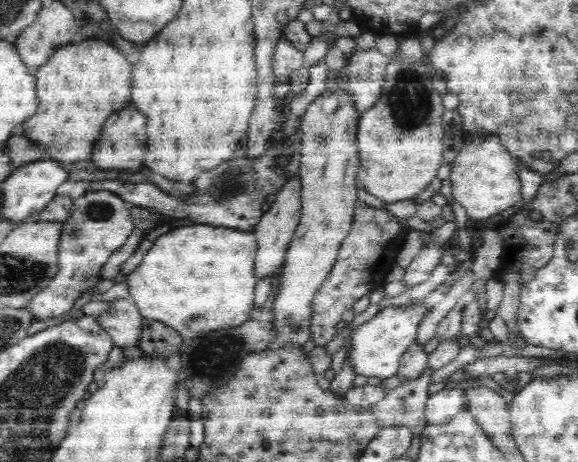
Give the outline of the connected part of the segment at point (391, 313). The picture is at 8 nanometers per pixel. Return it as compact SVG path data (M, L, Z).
M411 303L409 307L383 307L373 319L357 327L352 333L348 361L357 375L391 378L400 370L401 358L416 343L418 329L423 318L430 311Z

